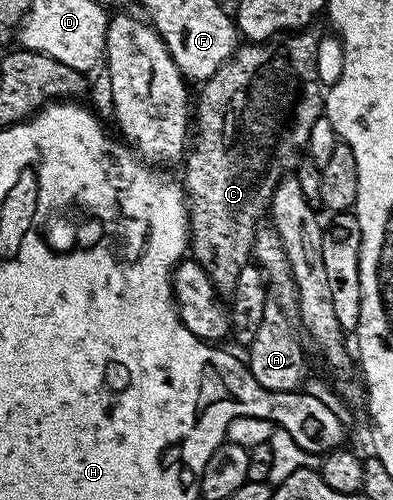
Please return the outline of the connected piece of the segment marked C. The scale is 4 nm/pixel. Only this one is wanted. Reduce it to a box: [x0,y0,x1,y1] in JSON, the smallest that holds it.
[182,30,325,294]

